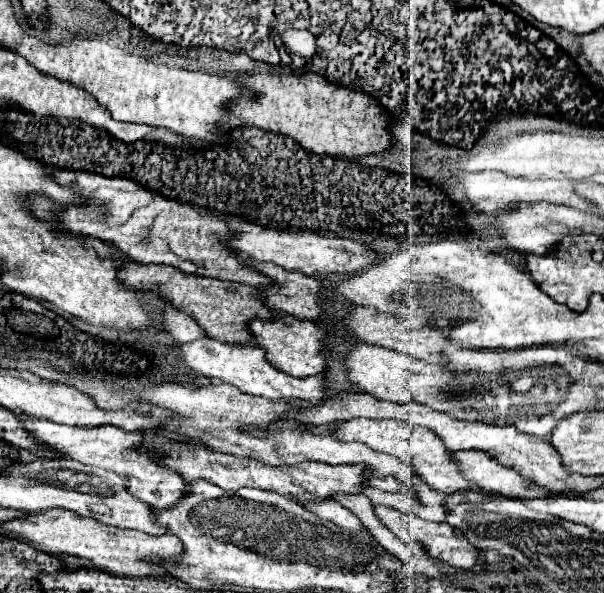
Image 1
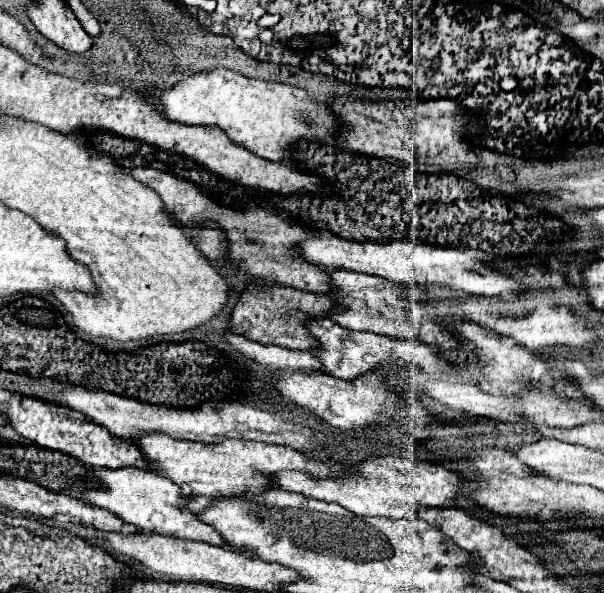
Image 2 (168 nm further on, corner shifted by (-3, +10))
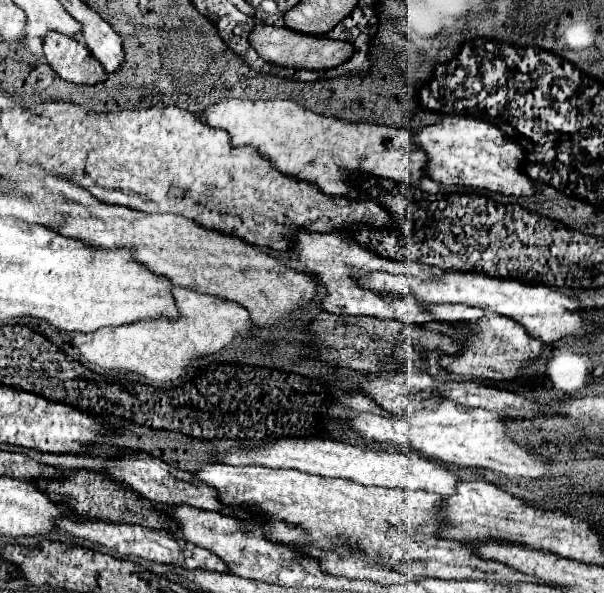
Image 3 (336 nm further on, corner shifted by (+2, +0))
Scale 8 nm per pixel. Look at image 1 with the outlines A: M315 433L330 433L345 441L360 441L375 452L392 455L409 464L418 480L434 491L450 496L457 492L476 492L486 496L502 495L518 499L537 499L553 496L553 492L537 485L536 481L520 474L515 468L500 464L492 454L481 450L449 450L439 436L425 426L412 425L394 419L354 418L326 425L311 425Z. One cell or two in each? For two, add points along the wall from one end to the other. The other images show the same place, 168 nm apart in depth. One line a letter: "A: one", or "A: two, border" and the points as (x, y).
A: two, border (453, 451), (452, 459), (460, 472), (491, 494)

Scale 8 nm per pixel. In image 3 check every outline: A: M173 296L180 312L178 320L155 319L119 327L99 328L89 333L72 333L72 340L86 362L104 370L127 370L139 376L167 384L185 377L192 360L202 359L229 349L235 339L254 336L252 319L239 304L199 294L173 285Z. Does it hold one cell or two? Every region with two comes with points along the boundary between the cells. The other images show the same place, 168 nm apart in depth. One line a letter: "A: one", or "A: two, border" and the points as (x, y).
A: one

